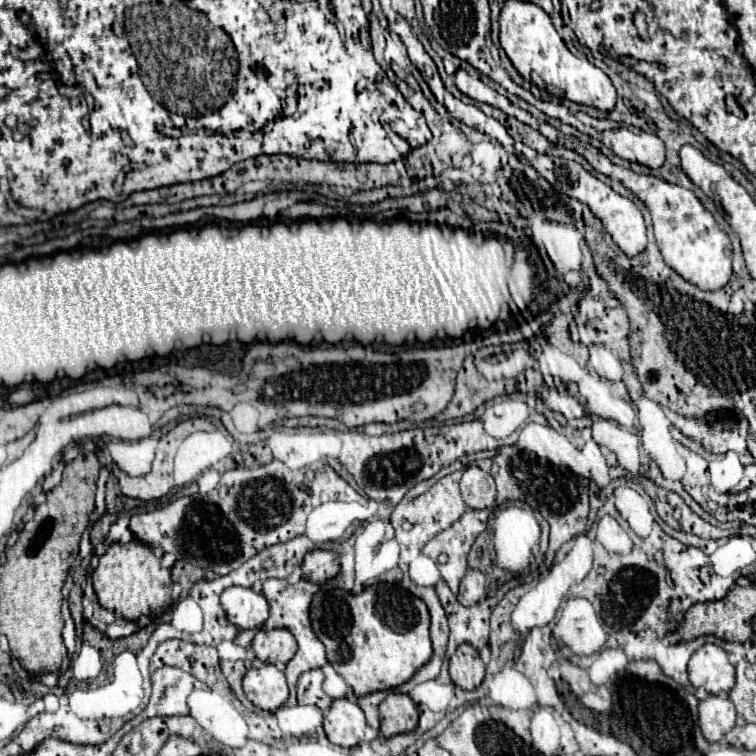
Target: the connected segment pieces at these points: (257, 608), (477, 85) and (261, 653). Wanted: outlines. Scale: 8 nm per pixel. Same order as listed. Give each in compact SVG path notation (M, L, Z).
M231 586L221 594L221 606L227 612L231 624L239 630L261 628L269 614L269 604L263 594L253 592L251 588Z
M457 70L455 72L455 86L467 94L469 98L477 100L477 102L485 102L489 106L495 106L499 110L503 110L505 114L509 116L515 116L517 120L521 120L523 124L529 124L531 128L541 128L541 125L537 121L537 118L533 118L529 112L521 110L519 106L511 104L507 100L507 96L501 96L499 92L495 92L493 88L489 88L487 84L483 84L479 78L473 78L471 74L467 74L465 70Z
M287 628L259 630L253 638L251 648L261 662L287 664L297 652L297 642Z

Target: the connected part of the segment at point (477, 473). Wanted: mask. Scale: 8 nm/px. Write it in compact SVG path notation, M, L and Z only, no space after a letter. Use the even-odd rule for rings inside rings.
M477 464L463 470L461 494L469 508L495 508L495 482Z

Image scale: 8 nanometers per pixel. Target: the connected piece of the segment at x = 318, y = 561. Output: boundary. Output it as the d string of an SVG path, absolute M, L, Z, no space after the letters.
M311 550L305 554L303 558L303 578L309 578L313 582L325 582L337 576L337 572L341 570L341 562L339 556L331 550Z

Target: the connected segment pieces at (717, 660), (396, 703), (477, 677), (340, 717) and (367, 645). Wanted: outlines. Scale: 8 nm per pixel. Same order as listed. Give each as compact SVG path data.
M707 642L689 660L689 680L709 694L727 694L735 684L735 666L721 646Z
M389 692L379 706L381 710L381 734L395 736L401 732L413 732L419 722L417 704L409 694Z
M461 644L449 660L449 674L459 688L463 690L477 688L485 676L485 666L481 662L479 652L469 644Z
M347 698L333 700L329 712L325 714L325 734L337 746L357 746L365 738L365 716L363 710L349 702Z
M373 584L361 594L351 594L343 588L321 588L309 606L309 620L315 636L323 642L329 664L337 674L353 688L355 696L369 694L373 690L389 690L407 682L429 658L429 612L423 600L397 584Z

